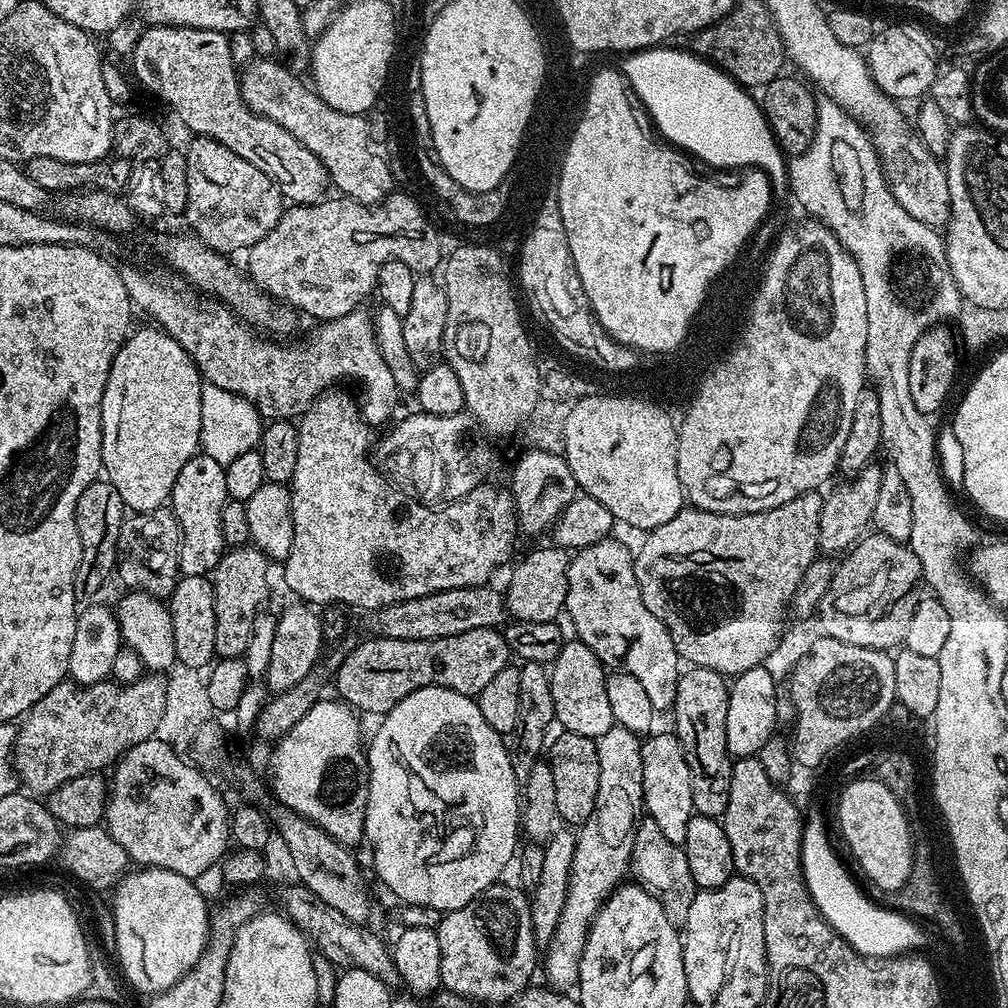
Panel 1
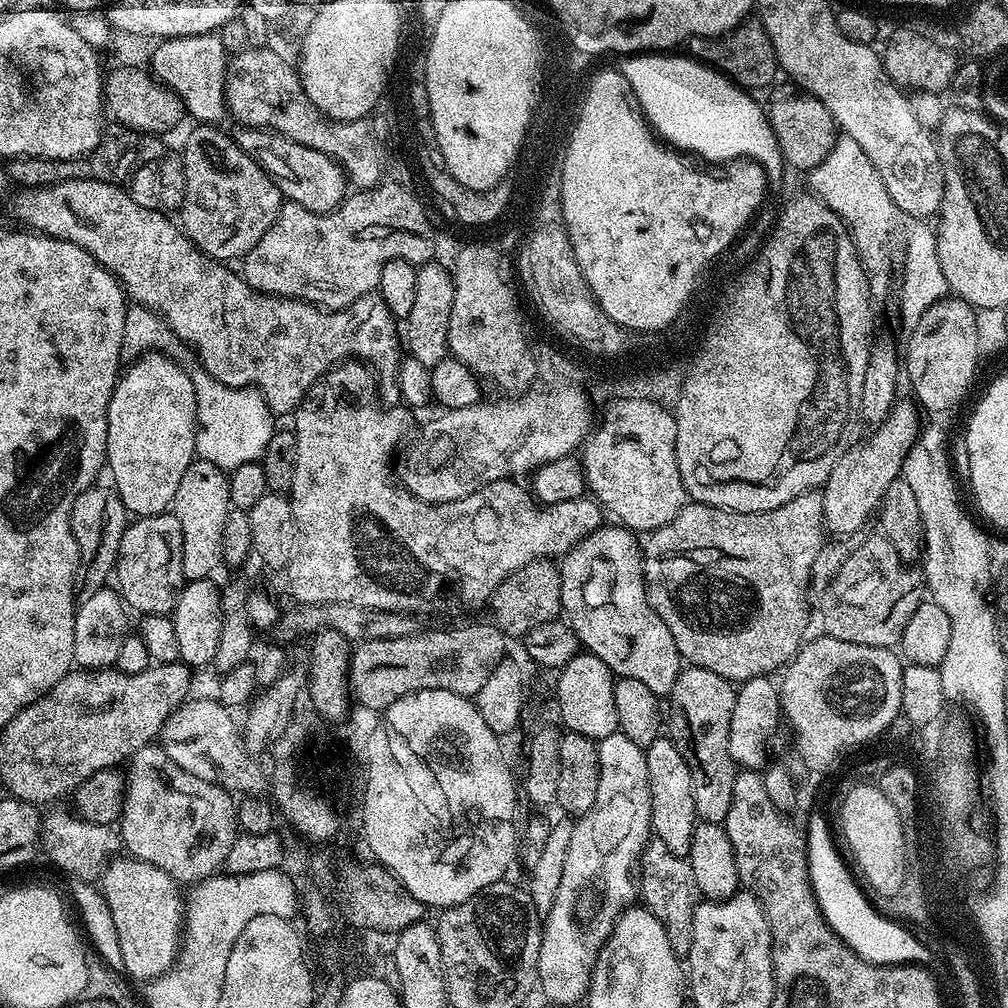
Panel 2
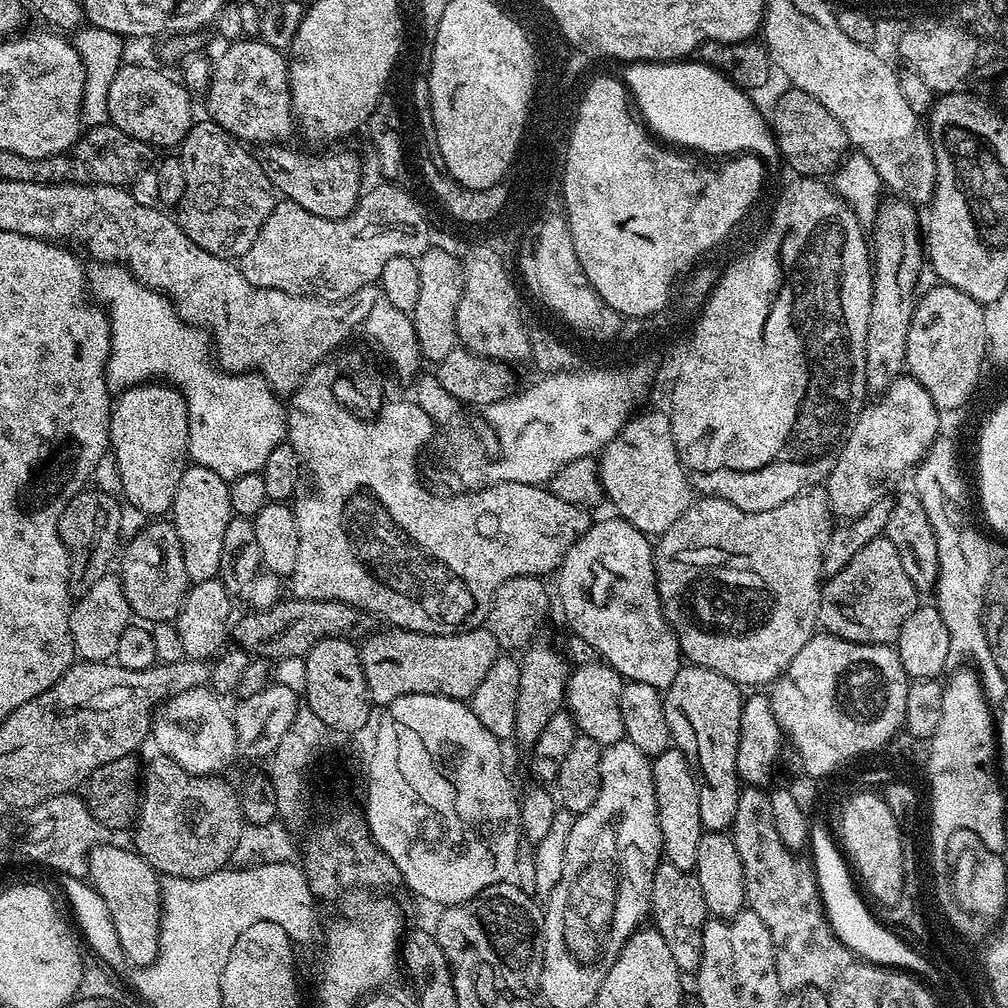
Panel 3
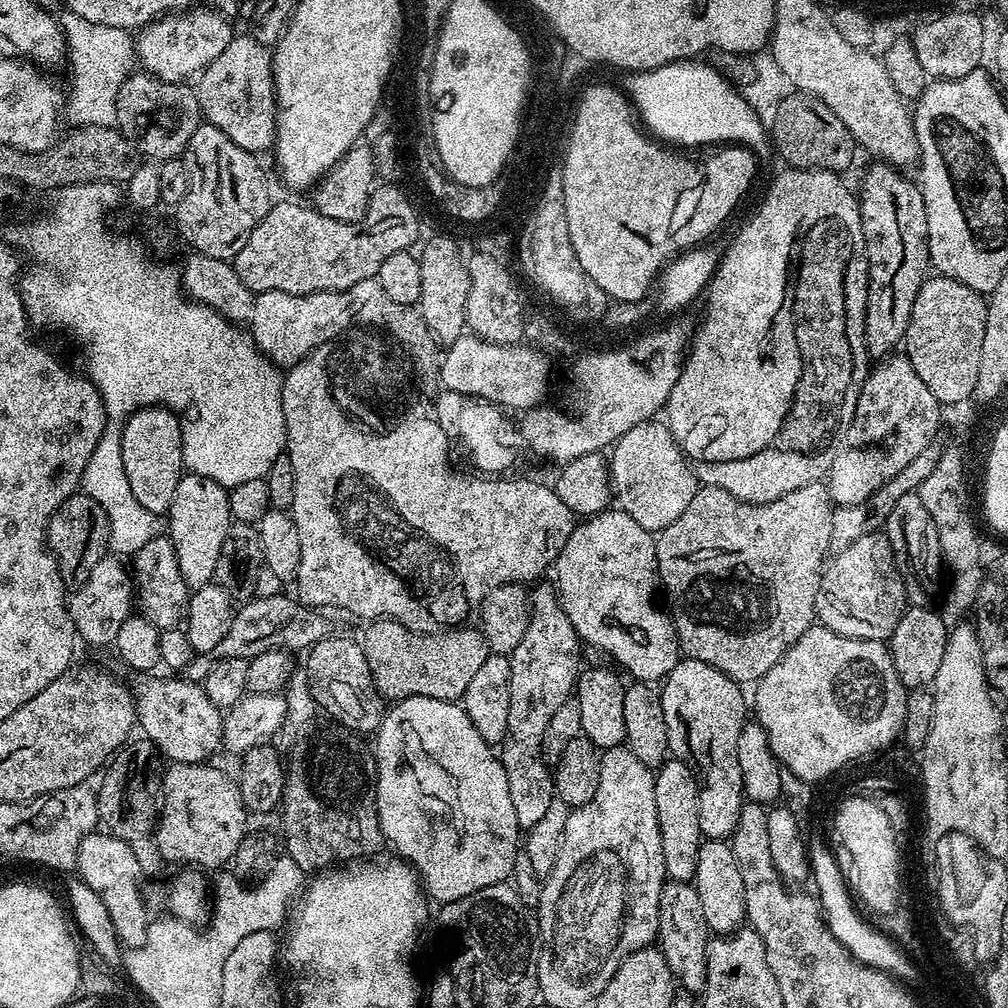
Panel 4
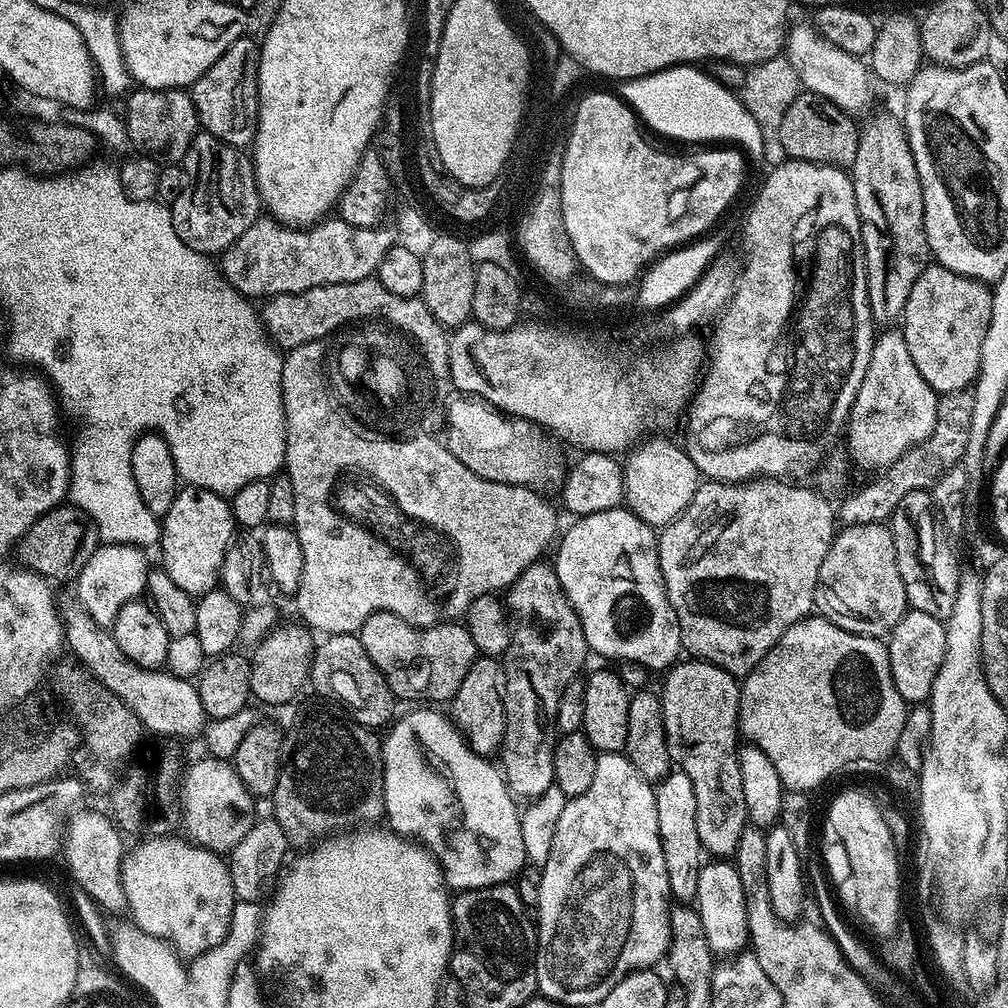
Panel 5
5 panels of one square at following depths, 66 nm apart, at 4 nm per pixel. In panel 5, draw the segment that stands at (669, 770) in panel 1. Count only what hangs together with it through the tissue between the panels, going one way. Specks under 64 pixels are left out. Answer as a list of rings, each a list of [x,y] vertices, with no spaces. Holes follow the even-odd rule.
[[[672,770],[655,785],[654,791],[658,806],[658,834],[662,842],[662,858],[666,858],[668,891],[677,901],[695,901],[698,874],[706,863],[706,853],[698,838],[698,798],[694,798],[694,782],[690,782],[684,772]]]

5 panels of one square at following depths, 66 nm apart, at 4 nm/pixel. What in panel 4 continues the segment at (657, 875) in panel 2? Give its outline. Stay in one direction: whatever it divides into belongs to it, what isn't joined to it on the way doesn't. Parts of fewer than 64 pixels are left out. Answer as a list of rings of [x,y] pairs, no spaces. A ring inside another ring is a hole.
[[[668,880],[660,895],[658,947],[666,958],[666,966],[672,972],[673,981],[679,987],[697,994],[703,993],[708,969],[709,939],[706,914],[702,914],[702,902],[698,898],[695,883]]]

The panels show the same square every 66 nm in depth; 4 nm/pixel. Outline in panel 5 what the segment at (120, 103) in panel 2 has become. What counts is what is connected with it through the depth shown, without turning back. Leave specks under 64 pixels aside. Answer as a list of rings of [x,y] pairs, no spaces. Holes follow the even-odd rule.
[[[139,87],[133,89],[127,98],[124,121],[129,145],[132,144],[139,155],[149,156],[159,162],[181,161],[181,157],[189,153],[192,140],[200,128],[191,95],[183,89]]]

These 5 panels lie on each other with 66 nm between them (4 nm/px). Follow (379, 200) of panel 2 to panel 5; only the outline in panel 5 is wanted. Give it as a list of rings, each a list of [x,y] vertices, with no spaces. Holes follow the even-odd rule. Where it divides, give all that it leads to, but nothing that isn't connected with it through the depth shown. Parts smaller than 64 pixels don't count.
[[[264,214],[252,223],[242,238],[223,252],[222,276],[249,298],[271,298],[291,292],[305,292],[314,286],[358,282],[369,279],[375,273],[388,253],[390,239],[388,232],[352,228],[339,218],[325,218],[303,228],[289,226]]]

